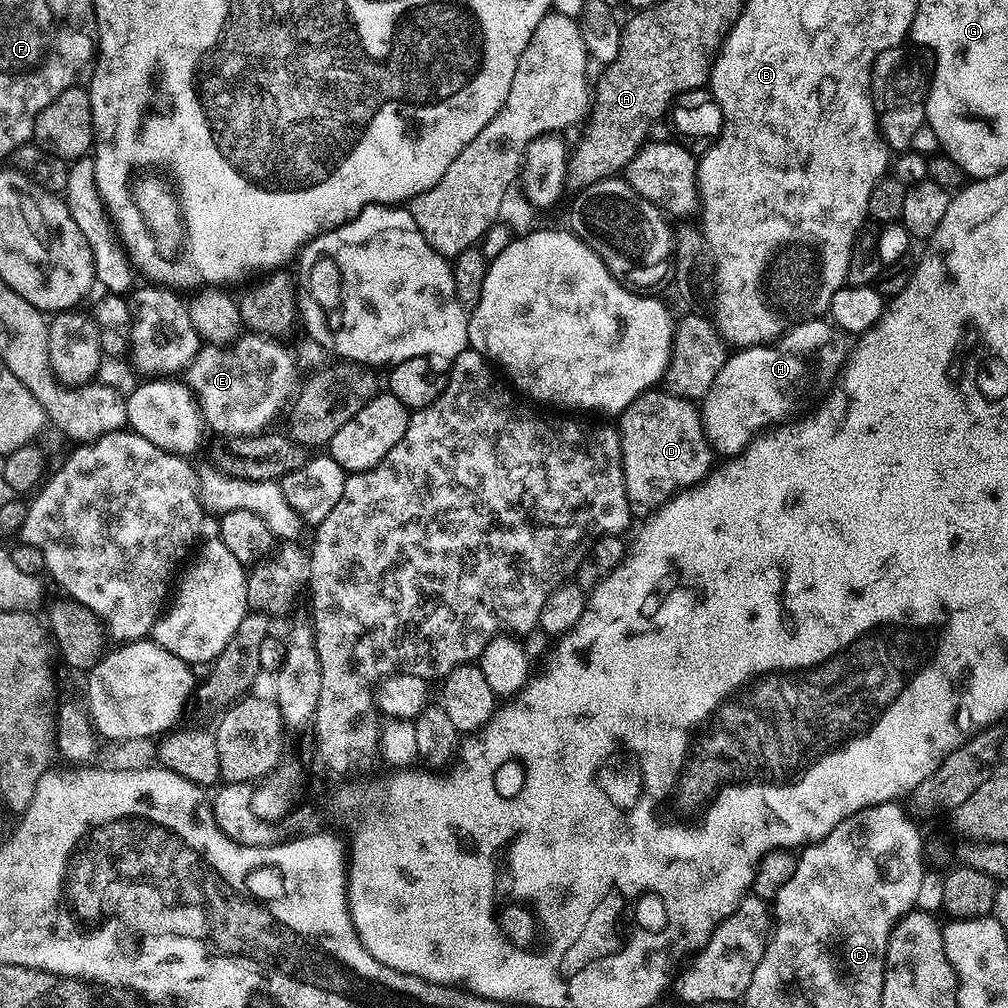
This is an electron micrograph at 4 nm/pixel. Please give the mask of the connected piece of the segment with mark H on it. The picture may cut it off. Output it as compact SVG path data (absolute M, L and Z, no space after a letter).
M824 318L793 324L771 344L733 351L718 370L718 378L714 378L714 386L710 386L700 408L709 444L719 455L721 452L721 457L738 456L769 426L791 421L797 415L796 408L800 414L807 413L831 392L849 351L845 333Z

